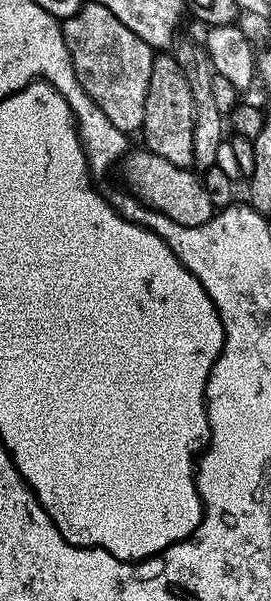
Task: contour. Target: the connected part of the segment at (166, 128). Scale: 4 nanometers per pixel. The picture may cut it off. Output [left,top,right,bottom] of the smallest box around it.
[142,53,196,168]

